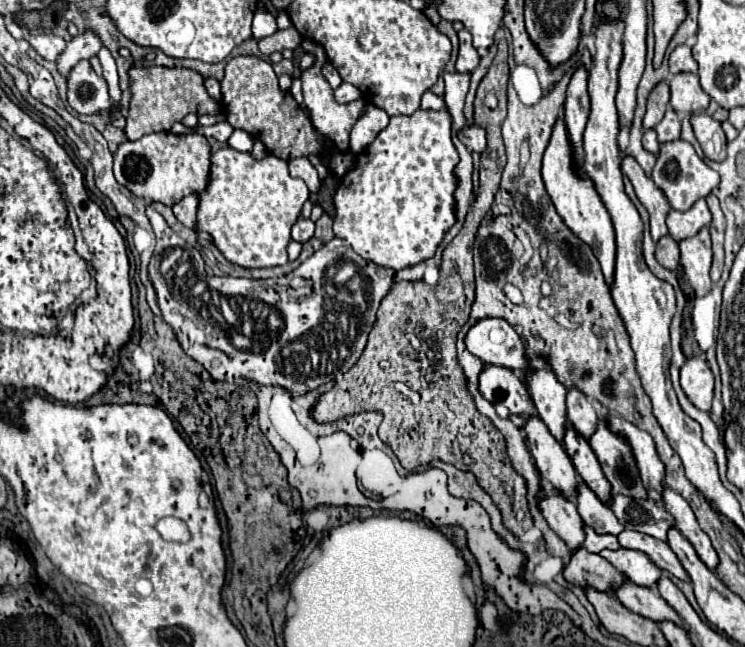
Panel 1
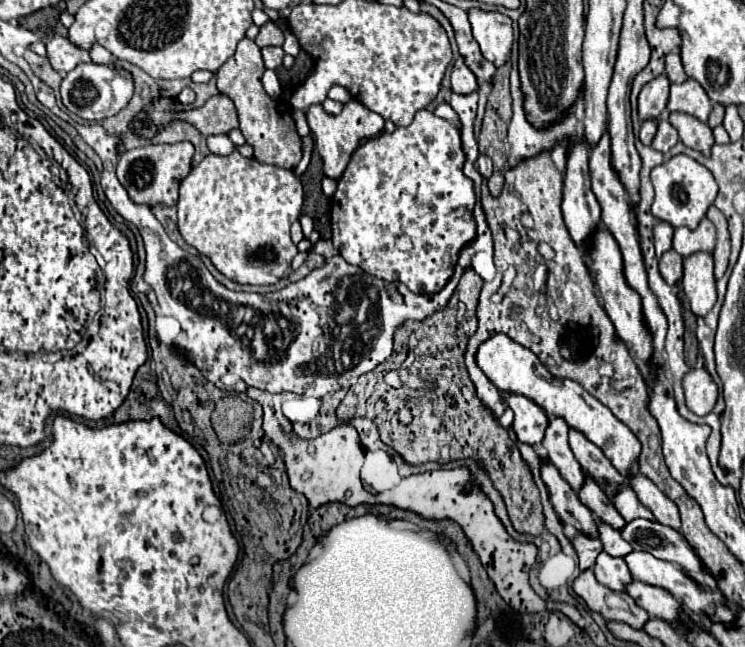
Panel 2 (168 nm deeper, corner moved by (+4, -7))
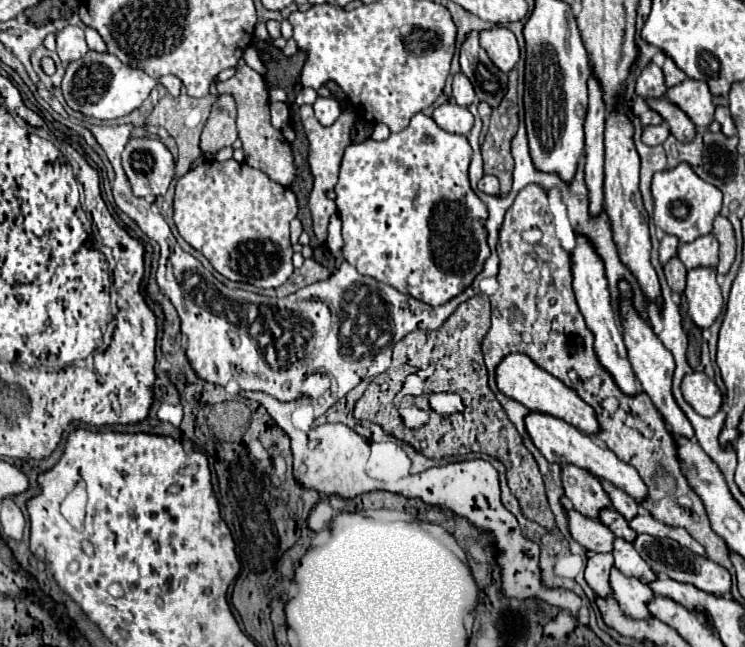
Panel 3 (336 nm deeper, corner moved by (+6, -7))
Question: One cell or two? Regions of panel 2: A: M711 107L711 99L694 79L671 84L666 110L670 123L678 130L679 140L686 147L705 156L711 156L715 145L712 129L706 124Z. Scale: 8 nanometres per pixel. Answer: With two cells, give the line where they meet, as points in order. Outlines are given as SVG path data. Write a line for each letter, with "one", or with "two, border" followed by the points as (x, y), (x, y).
A: two, border (668, 113), (674, 111), (684, 112), (705, 123)

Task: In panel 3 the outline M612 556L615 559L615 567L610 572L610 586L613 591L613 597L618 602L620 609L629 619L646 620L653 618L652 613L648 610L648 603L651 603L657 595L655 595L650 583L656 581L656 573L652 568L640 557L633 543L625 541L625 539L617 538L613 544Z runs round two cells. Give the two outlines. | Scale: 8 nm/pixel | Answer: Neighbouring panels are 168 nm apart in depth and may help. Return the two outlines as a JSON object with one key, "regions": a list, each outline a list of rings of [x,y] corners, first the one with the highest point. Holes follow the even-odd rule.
{"regions":[[[[617,538],[613,544],[612,556],[615,559],[615,567],[624,575],[639,579],[643,585],[649,585],[656,581],[656,573],[652,568],[640,557],[633,543],[625,541],[625,539]]],[[[616,567],[611,569],[609,582],[613,597],[624,615],[634,620],[653,618],[648,610],[648,603],[651,603],[657,595],[649,585],[643,585],[639,579],[624,575]]]]}

